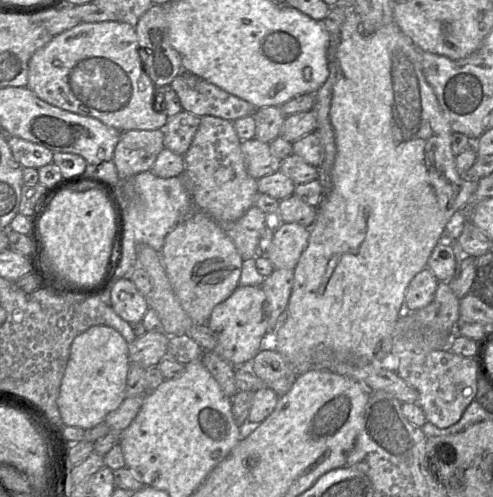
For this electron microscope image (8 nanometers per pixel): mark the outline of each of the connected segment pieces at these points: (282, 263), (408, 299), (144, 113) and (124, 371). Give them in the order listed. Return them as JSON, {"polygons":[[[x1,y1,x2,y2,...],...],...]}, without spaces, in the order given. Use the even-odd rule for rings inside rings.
{"polygons":[[[278,217,278,227,265,256,274,269,293,270,307,245,308,238,309,228,297,223,281,222]],[[428,267,416,274,406,288,404,311,415,311,430,304,438,283,439,281]],[[83,22,53,36,29,60,26,87,44,102,68,112,95,118,120,132,163,130,168,122,165,113,154,109,155,86,144,71,135,26,127,22]],[[96,325,76,336,57,398,62,425,87,430,102,423,126,398,130,365,128,343,114,328]]]}

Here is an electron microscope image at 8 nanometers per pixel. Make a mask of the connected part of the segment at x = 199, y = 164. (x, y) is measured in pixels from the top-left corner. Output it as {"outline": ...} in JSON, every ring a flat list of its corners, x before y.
{"outline":[[214,116,200,117,192,143,184,154,185,171,193,182,191,199,200,212,216,222,239,219,254,205,258,193,257,180,246,169,241,140,232,121]]}

